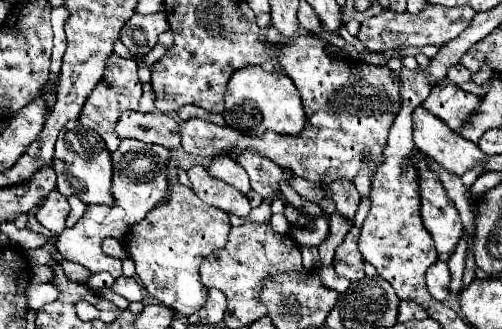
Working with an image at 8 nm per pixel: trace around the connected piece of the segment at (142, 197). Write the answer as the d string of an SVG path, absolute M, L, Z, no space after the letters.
M124 139L120 147L114 151L112 161L114 161L114 205L90 205L82 219L72 227L64 229L58 239L58 251L66 261L74 261L84 265L90 273L100 273L108 271L114 277L123 275L122 262L120 259L109 257L102 253L100 243L104 237L112 235L124 235L130 227L134 227L138 221L146 217L150 209L166 201L168 195L168 157L170 151L160 145L146 145L136 139Z

